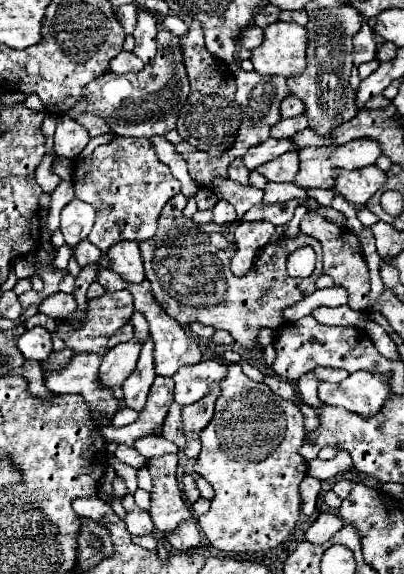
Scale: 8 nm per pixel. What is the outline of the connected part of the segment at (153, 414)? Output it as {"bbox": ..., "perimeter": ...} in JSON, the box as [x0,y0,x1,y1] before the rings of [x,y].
{"bbox":[101,375,173,447],"perimeter":[[[157,375],[147,403],[141,411],[141,417],[125,427],[101,427],[101,435],[107,443],[125,443],[127,447],[133,447],[137,439],[151,435],[155,429],[159,429],[159,425],[163,425],[169,405],[173,403],[173,379],[171,377],[161,377]]]}

